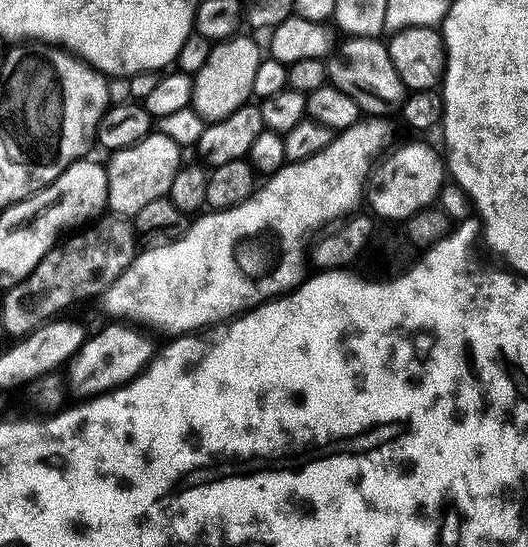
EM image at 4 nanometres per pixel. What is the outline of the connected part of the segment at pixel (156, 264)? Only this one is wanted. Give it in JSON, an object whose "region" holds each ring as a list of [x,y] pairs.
{"region":[[[382,116],[360,119],[357,124],[336,132],[325,151],[304,161],[284,164],[283,168],[270,174],[264,180],[267,182],[264,185],[262,182],[257,191],[246,197],[240,205],[231,209],[204,212],[196,216],[174,241],[155,243],[150,246],[152,249],[147,249],[144,253],[143,250],[136,252],[127,270],[101,295],[102,312],[112,313],[115,316],[112,318],[122,319],[127,323],[152,325],[163,333],[187,335],[183,333],[203,329],[206,325],[215,325],[218,321],[230,322],[248,309],[256,309],[265,301],[291,292],[308,272],[307,248],[310,247],[315,232],[338,217],[346,218],[352,212],[350,209],[358,201],[364,200],[373,166],[391,137],[389,121]]]}

